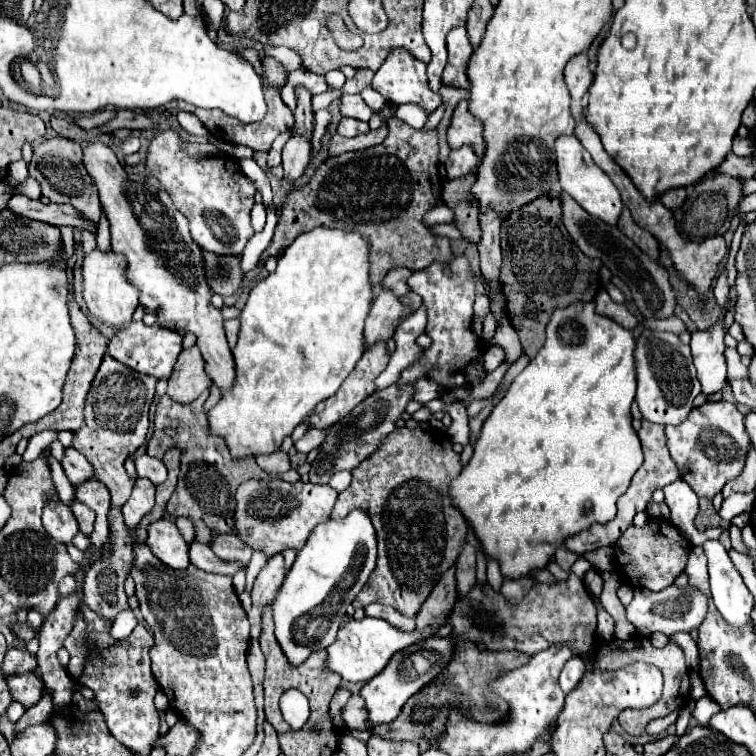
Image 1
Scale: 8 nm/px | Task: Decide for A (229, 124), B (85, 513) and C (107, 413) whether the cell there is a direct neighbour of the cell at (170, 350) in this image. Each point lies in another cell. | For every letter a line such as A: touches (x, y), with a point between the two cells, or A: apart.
A: apart
B: apart
C: touches (129, 366)

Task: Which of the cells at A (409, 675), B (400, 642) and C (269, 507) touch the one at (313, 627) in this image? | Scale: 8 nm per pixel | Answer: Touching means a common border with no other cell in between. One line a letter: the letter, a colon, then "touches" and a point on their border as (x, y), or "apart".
A: apart
B: touches (334, 638)
C: touches (312, 532)

